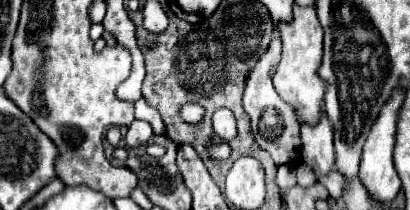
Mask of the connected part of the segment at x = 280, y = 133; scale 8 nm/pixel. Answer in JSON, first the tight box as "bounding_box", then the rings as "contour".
{"bounding_box":[244,33,302,167],"contour":[[[276,33],[272,37],[272,45],[268,47],[264,57],[260,57],[256,67],[248,75],[246,91],[244,91],[244,109],[252,119],[252,133],[256,137],[256,143],[260,145],[260,149],[270,153],[270,157],[274,159],[274,163],[278,167],[280,165],[298,165],[302,161],[302,157],[300,157],[300,123],[298,123],[296,109],[292,105],[288,105],[286,101],[282,101],[272,85],[272,75],[276,71],[276,65],[280,63],[280,57],[282,57],[282,43],[280,43],[280,35]]]}

